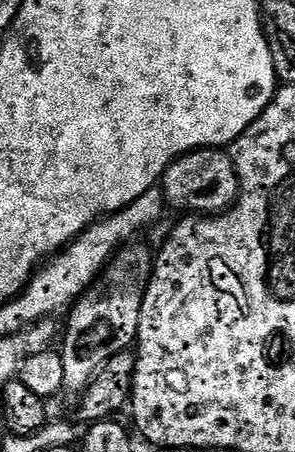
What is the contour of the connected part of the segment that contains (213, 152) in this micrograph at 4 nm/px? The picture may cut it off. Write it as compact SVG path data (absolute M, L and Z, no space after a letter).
M223 148L193 149L192 152L176 158L162 178L164 200L169 206L176 209L188 209L192 215L219 215L232 208L240 195L240 176L236 173L236 163L231 152Z

